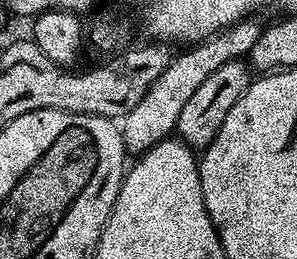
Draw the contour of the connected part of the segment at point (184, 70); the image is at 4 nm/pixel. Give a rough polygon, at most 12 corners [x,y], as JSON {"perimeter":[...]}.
{"perimeter":[[246,18],[178,51],[121,137],[140,154],[170,139],[183,105],[219,66],[248,57],[262,25]]}

